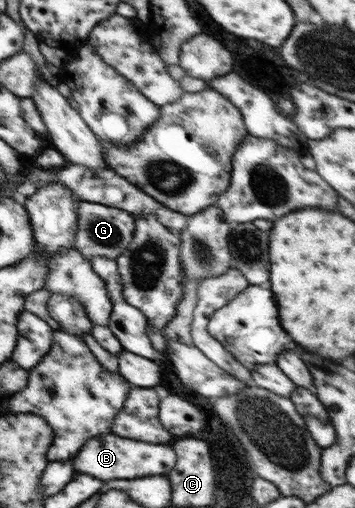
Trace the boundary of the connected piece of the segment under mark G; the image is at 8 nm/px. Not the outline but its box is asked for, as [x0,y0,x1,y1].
[73,199,135,260]

